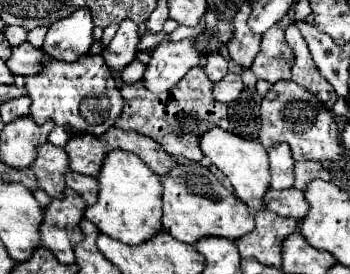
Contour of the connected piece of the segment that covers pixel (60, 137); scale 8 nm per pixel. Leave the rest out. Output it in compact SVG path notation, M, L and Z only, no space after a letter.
M54 126L54 130L52 130L50 136L48 136L48 142L50 142L50 144L56 144L56 146L64 146L68 136L70 136L70 134L68 134L66 128L58 128L58 126Z

